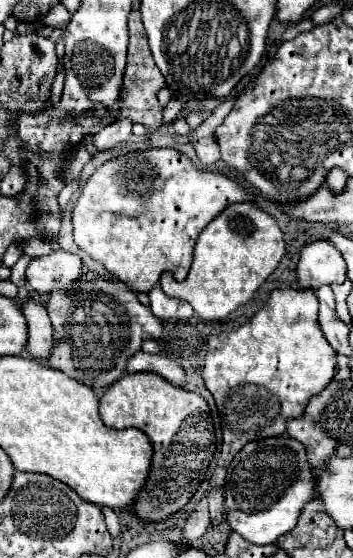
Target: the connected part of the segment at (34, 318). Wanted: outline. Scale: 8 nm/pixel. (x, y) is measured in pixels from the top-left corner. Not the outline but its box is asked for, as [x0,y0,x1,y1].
[20,297,52,359]

